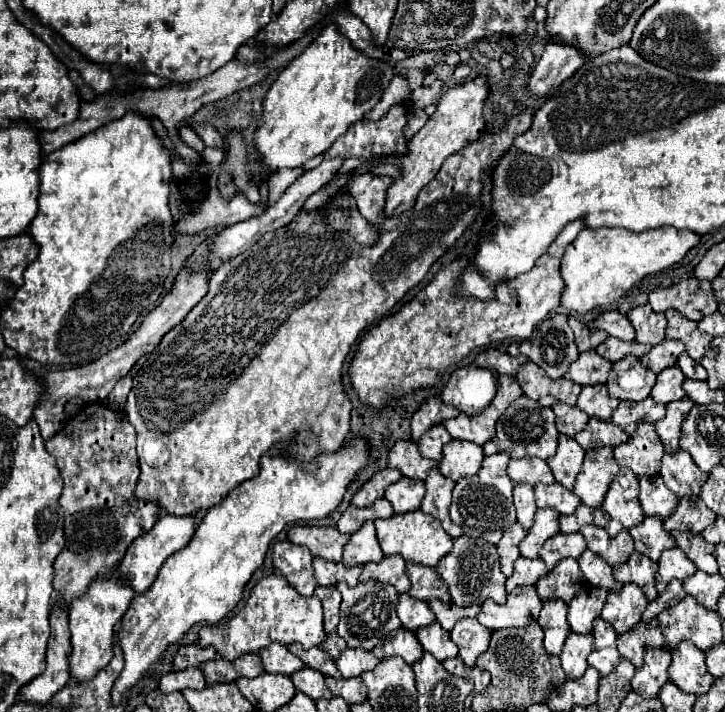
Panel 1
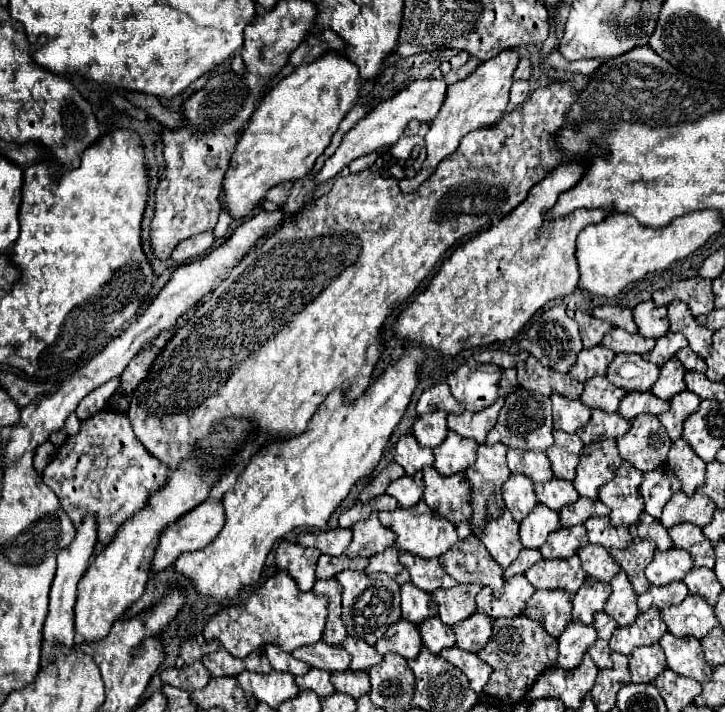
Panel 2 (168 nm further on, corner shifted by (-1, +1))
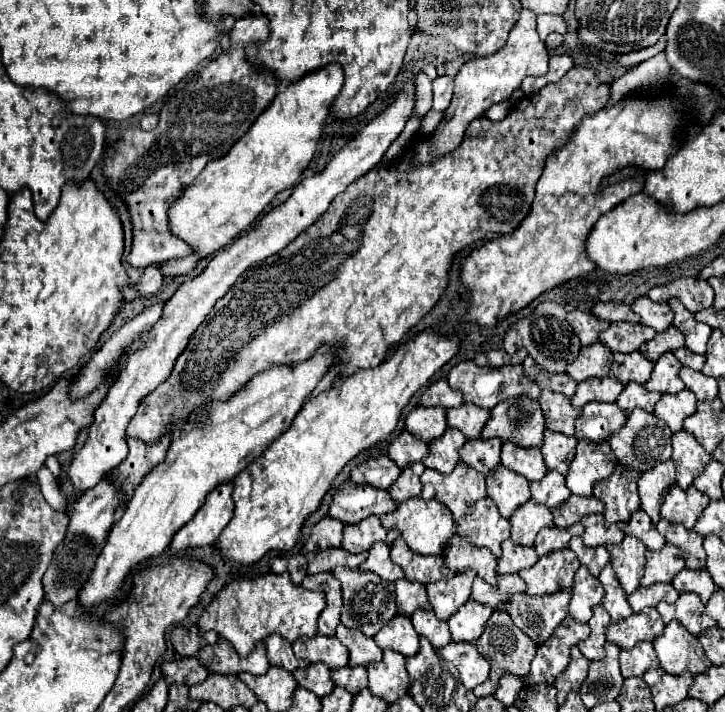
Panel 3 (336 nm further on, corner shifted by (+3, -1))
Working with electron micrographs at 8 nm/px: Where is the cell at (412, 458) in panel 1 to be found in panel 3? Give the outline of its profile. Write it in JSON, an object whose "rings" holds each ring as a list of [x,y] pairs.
{"rings":[[[403,430],[395,440],[391,440],[391,444],[389,444],[389,458],[399,468],[405,468],[411,462],[423,460],[427,450],[429,450],[429,446],[423,440],[419,440],[409,430]]]}

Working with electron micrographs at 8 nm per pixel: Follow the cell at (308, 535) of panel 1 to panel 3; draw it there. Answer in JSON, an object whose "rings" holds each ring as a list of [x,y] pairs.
{"rings":[[[325,516],[313,526],[303,548],[307,552],[319,552],[325,548],[339,548],[341,538],[343,538],[343,522],[339,522],[331,516]]]}

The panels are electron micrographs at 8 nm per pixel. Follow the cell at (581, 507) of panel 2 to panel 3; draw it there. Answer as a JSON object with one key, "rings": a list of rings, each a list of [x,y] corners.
{"rings":[[[571,496],[567,502],[563,502],[561,506],[555,506],[551,512],[553,512],[553,524],[557,528],[567,528],[579,522],[583,516],[601,514],[603,502],[599,502],[595,496],[589,496],[589,498]]]}

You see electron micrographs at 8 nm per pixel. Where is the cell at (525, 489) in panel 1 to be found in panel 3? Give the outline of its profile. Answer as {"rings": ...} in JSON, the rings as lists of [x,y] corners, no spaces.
{"rings":[[[499,464],[495,472],[487,474],[487,496],[495,502],[501,516],[509,518],[517,506],[531,498],[529,480]]]}

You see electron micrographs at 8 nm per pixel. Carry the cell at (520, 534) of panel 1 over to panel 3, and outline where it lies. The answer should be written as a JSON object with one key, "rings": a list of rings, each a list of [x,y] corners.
{"rings":[[[483,498],[471,504],[467,514],[455,524],[455,530],[463,540],[489,548],[497,558],[501,556],[501,542],[511,534],[509,520],[499,514],[491,498]]]}

